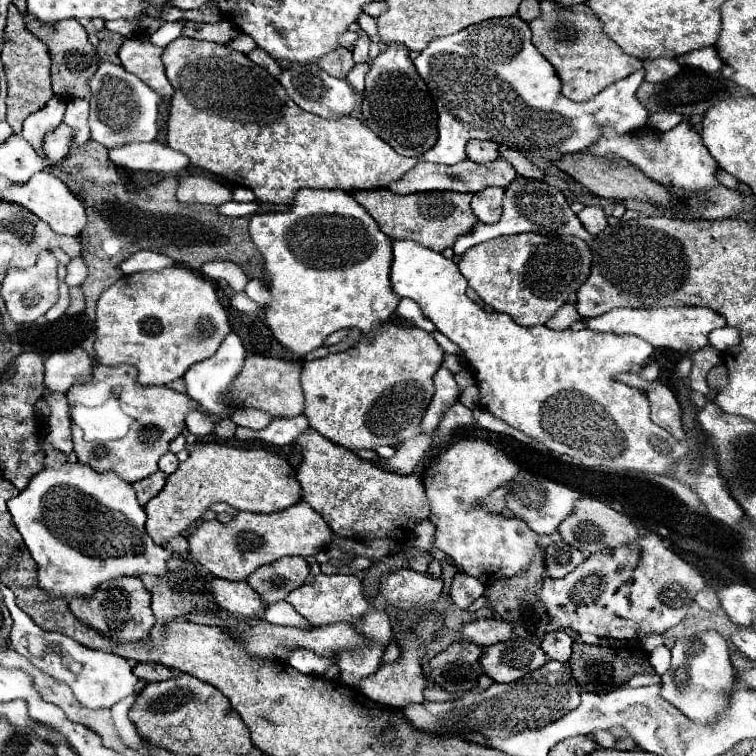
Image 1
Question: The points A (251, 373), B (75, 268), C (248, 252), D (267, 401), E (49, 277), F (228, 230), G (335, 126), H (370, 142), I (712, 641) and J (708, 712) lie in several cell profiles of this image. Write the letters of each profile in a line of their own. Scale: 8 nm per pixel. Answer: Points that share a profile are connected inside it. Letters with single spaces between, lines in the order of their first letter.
A D
B
C F
E
G H
I J

